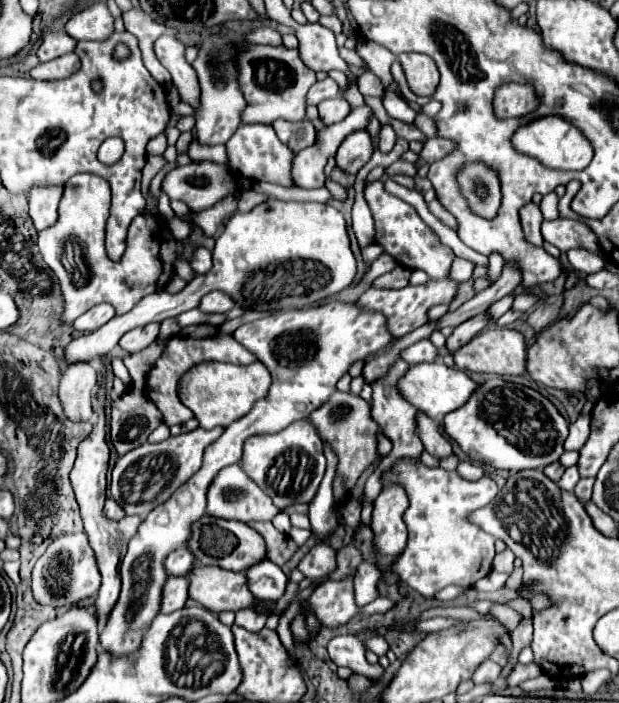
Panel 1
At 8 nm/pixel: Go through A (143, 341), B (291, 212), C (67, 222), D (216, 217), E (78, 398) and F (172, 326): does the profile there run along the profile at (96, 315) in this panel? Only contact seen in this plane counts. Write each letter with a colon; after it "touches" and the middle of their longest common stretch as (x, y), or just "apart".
A: apart
B: touches (98, 328)
C: touches (97, 305)
D: apart
E: apart
F: apart

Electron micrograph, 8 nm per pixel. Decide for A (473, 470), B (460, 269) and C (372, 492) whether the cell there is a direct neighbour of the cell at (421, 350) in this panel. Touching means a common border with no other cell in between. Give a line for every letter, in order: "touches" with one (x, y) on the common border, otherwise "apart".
A: apart
B: apart
C: touches (405, 361)

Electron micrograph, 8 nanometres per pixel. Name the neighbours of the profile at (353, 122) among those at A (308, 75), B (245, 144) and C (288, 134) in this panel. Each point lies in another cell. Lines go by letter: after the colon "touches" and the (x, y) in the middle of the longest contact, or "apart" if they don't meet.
A: apart
B: touches (290, 169)
C: touches (309, 145)

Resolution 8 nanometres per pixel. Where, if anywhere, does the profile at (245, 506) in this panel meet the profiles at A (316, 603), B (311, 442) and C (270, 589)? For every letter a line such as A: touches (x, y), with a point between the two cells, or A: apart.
A: apart
B: touches (258, 486)
C: apart

